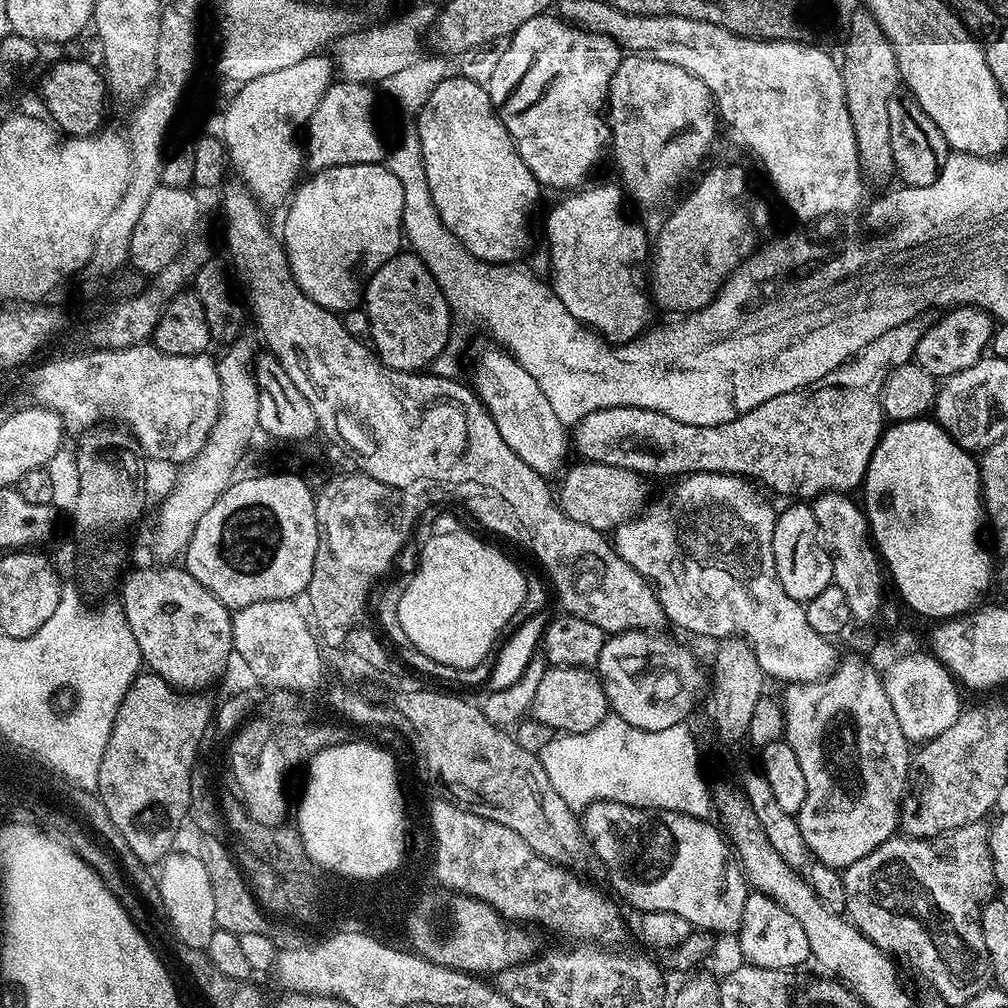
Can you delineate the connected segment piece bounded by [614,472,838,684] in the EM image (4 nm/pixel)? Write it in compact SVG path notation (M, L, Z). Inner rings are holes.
M693 472L686 476L681 476L675 481L676 484L665 496L660 496L656 501L649 503L639 514L631 520L620 524L614 530L614 547L616 552L638 574L642 574L645 580L656 589L656 597L664 611L664 619L669 625L677 624L680 628L685 628L688 632L693 632L696 636L713 636L716 642L728 639L729 636L738 636L745 640L754 650L754 658L758 658L758 666L762 666L765 677L783 682L799 682L808 684L812 680L820 680L833 671L838 664L838 655L831 639L822 634L814 634L814 630L808 628L804 604L801 601L790 598L786 590L782 590L782 582L778 582L778 574L774 566L774 526L778 515L777 509L772 509L754 489L747 479L739 476L730 476L722 472Z

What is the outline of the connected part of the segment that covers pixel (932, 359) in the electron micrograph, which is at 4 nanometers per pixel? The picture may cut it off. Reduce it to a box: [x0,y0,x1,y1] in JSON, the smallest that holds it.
[915,306,994,378]

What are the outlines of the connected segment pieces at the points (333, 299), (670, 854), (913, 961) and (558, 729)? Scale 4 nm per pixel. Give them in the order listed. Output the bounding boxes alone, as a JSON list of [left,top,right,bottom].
[[282,163,402,314],[582,800,750,934],[844,822,996,1006],[530,667,609,734]]

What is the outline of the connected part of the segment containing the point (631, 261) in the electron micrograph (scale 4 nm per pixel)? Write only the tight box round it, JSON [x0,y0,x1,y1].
[548,183,654,344]

